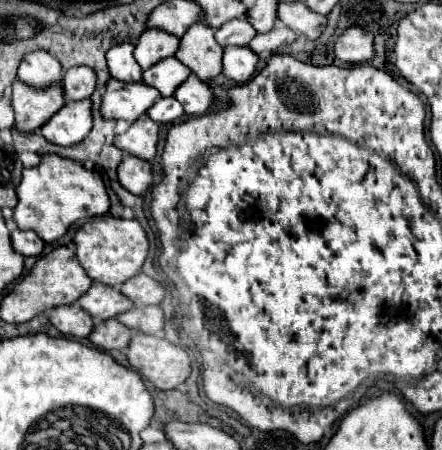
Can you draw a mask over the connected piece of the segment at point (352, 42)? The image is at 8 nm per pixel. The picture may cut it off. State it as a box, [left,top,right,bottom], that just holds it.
[335,26,375,64]

